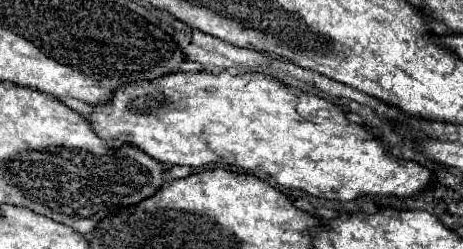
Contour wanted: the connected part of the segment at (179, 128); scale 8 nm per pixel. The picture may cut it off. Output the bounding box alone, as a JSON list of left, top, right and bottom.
[85,73,433,201]

